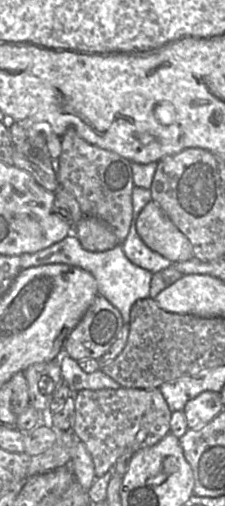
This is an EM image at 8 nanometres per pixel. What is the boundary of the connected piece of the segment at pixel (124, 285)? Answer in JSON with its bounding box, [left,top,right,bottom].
[20,233,153,324]

